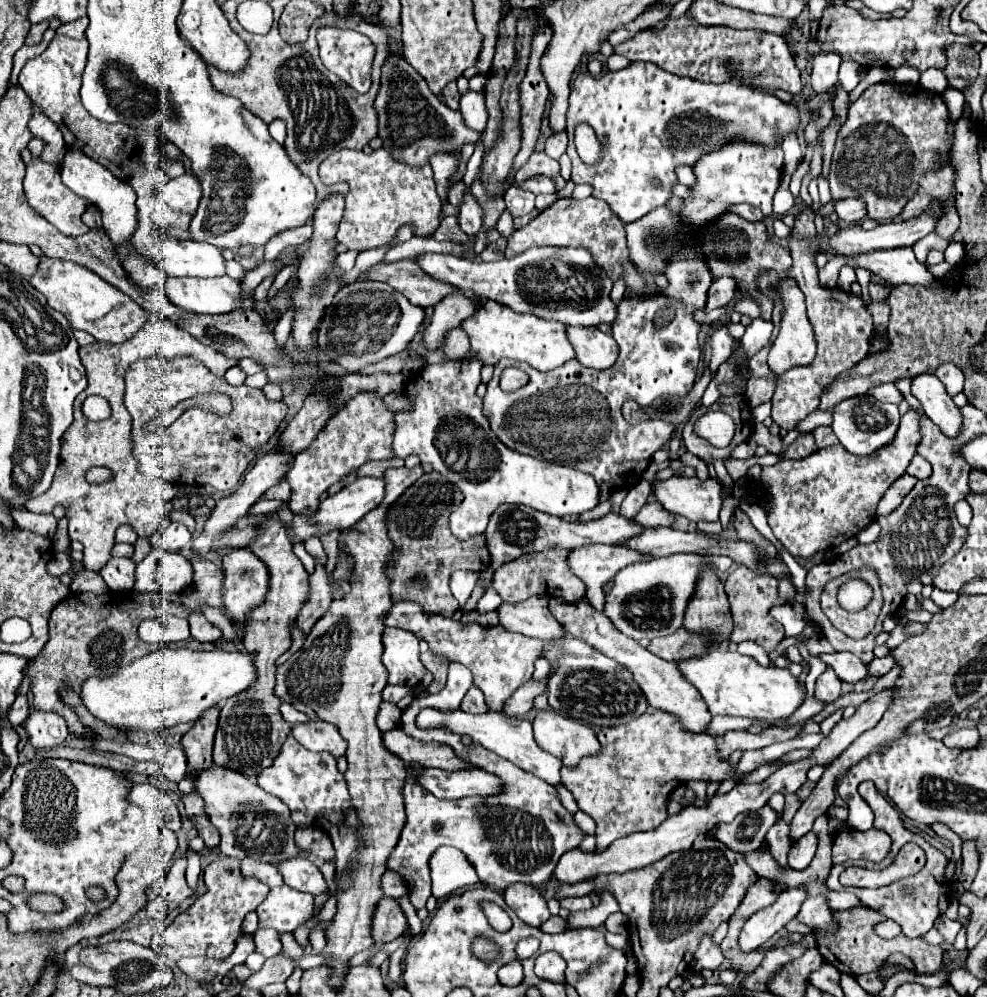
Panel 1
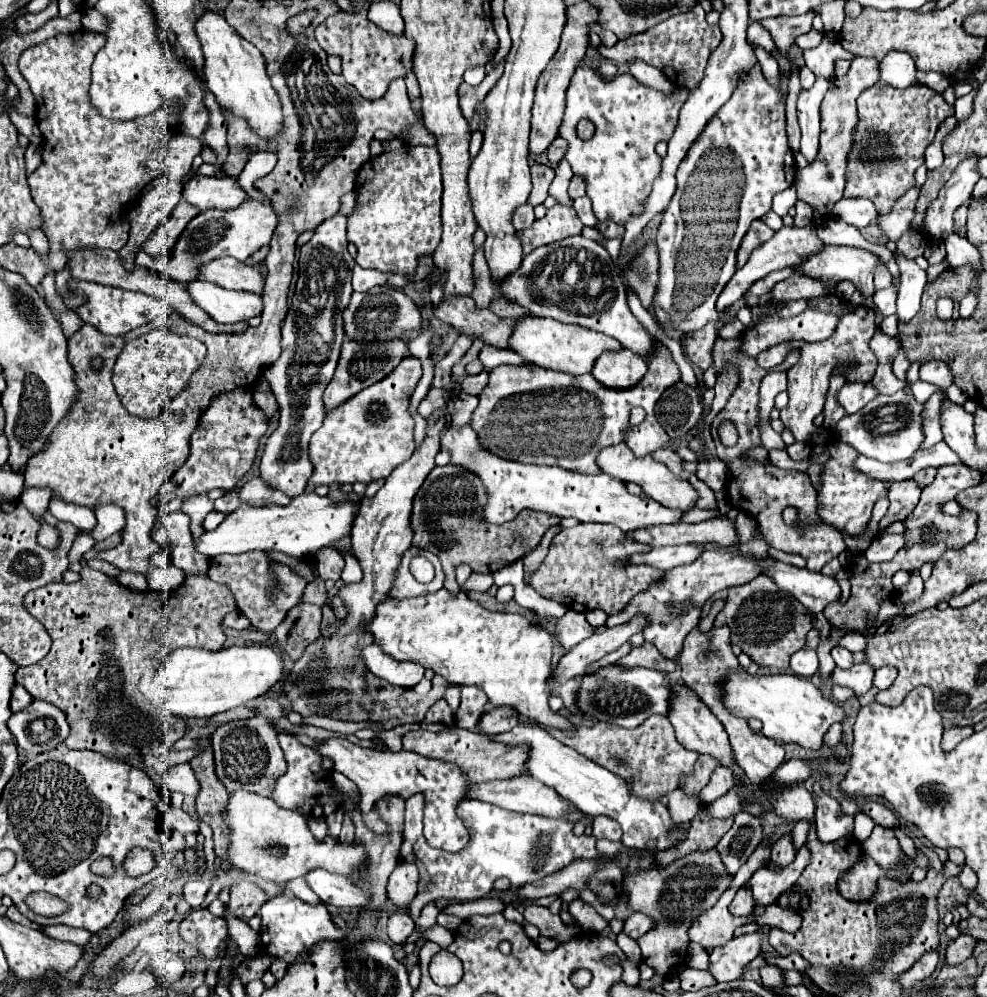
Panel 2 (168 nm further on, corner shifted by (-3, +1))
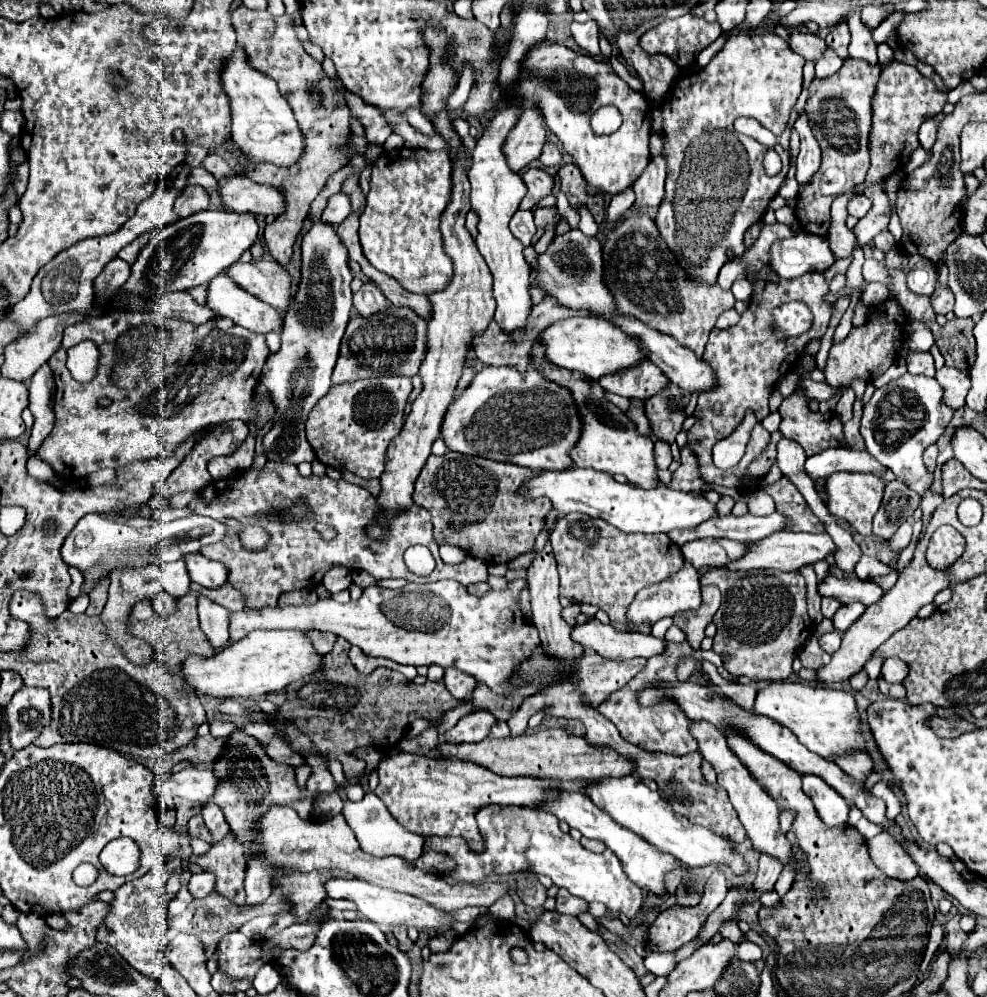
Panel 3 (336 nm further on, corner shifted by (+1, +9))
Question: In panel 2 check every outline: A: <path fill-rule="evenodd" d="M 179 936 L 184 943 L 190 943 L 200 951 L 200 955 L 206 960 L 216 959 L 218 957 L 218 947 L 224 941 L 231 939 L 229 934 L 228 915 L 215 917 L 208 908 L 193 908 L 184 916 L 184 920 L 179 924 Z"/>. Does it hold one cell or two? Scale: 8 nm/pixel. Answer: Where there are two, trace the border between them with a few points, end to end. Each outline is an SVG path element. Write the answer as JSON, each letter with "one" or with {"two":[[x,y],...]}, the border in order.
{"A":"one"}

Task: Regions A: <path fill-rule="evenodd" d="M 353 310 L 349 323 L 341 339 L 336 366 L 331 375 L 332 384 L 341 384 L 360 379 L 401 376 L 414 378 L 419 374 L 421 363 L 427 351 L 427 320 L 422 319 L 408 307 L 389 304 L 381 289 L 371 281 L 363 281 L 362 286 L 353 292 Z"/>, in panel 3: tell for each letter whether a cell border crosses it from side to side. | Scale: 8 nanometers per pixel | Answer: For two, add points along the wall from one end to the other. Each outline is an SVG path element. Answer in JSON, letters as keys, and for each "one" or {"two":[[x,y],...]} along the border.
{"A":{"two":[[389,305],[372,314],[361,315],[354,313]]}}

